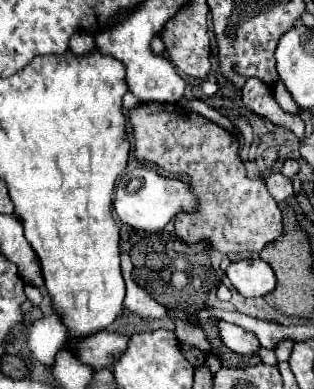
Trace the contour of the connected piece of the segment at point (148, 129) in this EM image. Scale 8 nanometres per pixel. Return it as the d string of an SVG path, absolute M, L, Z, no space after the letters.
M139 103L129 111L129 121L133 125L137 161L151 161L163 171L189 177L189 189L199 207L193 213L175 217L175 233L185 243L207 241L215 251L229 255L261 251L281 235L281 209L269 195L265 181L245 177L235 133L221 129L183 105L167 103Z

